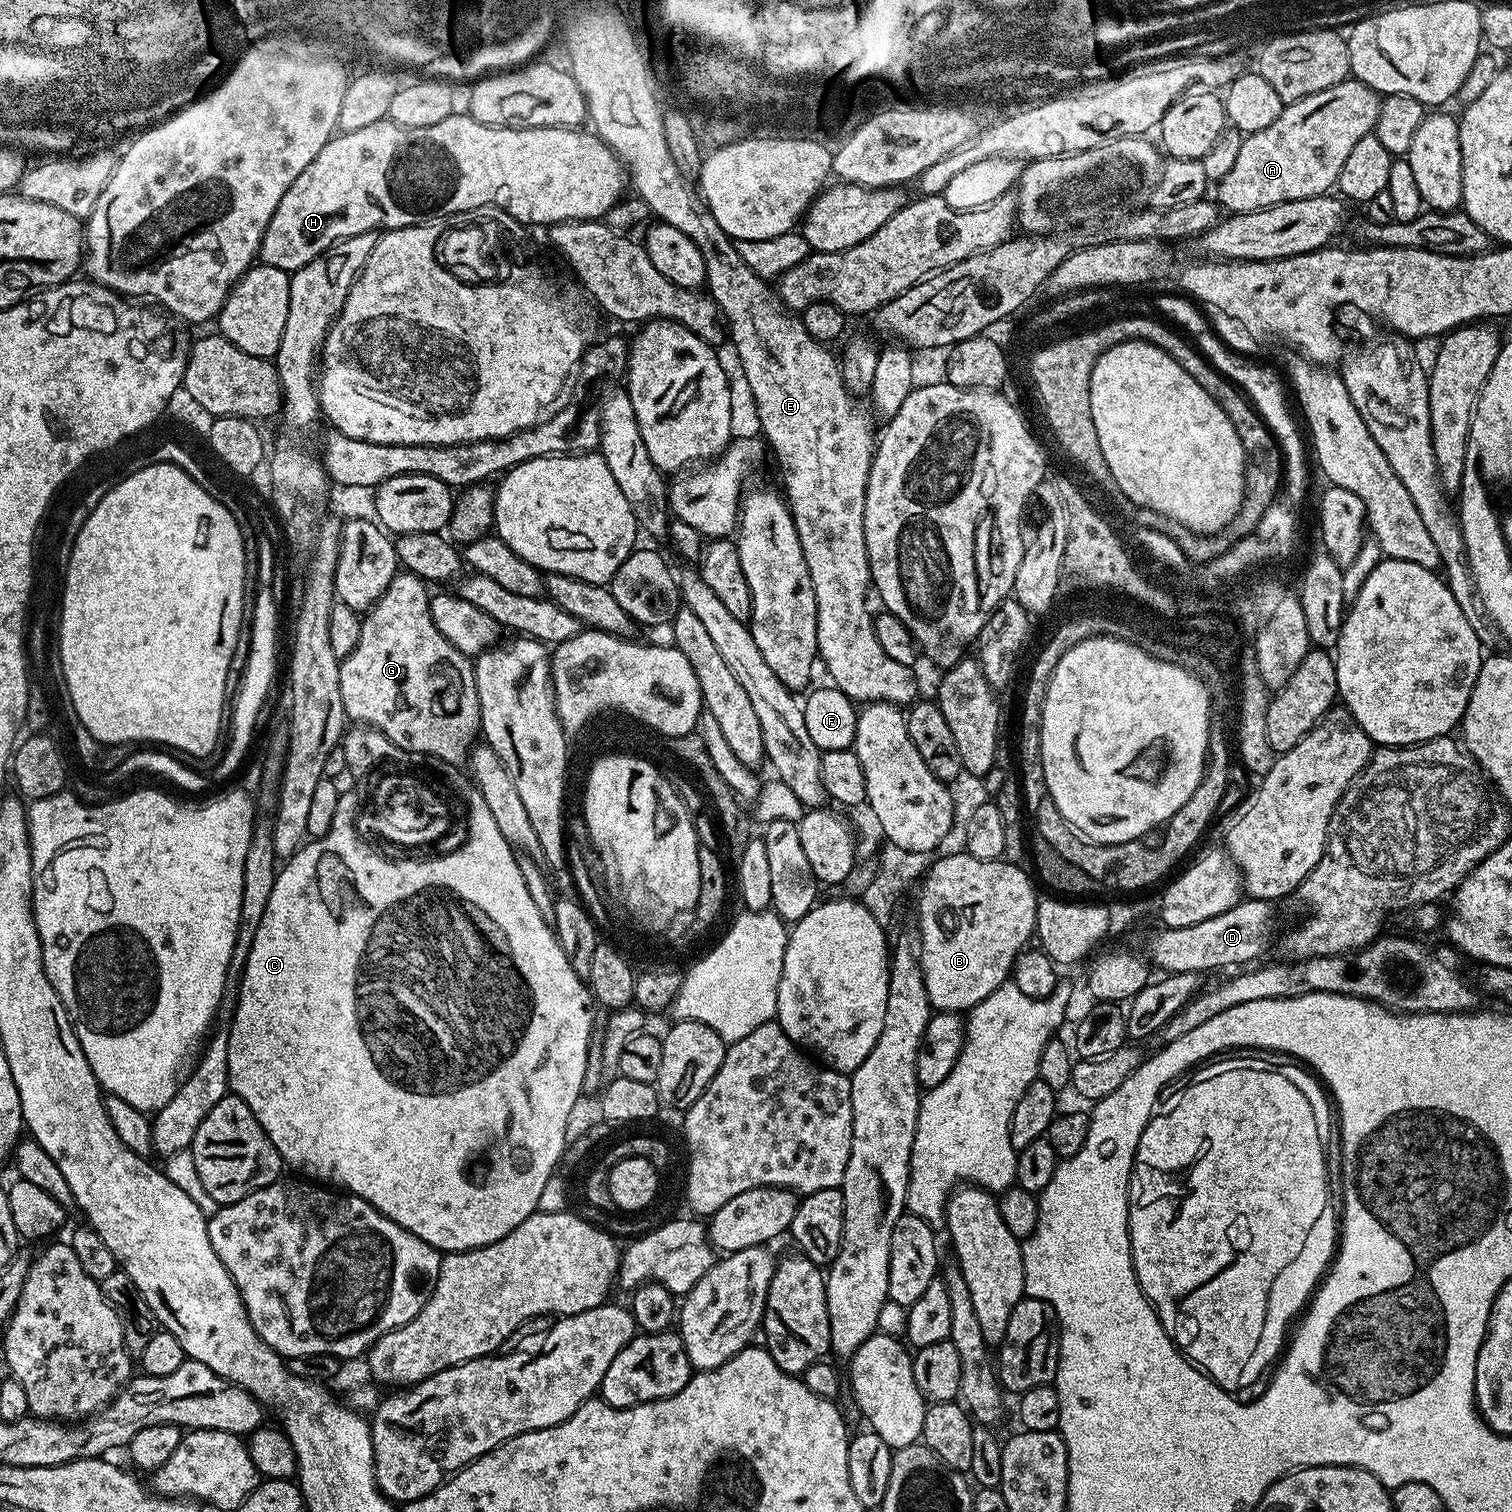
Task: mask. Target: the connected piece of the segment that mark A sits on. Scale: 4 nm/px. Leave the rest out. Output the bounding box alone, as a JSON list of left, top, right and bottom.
[1214,78,1382,214]

